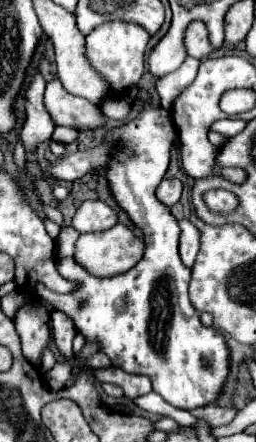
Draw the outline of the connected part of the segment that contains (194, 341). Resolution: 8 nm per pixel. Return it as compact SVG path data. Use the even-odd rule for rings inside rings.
M146 107L138 119L106 131L104 141L112 145L110 163L106 165L110 193L144 233L144 245L152 247L152 261L142 259L126 273L98 279L88 275L70 257L60 259L56 263L58 273L78 287L66 295L58 295L38 285L38 301L46 309L66 313L84 341L96 343L98 351L108 355L114 367L150 377L154 391L172 407L194 409L216 405L228 381L230 349L218 329L202 325L200 313L188 299L190 269L178 255L180 227L168 207L154 195L168 169L170 147L176 141L170 113L162 107ZM80 301L86 305L80 307Z

